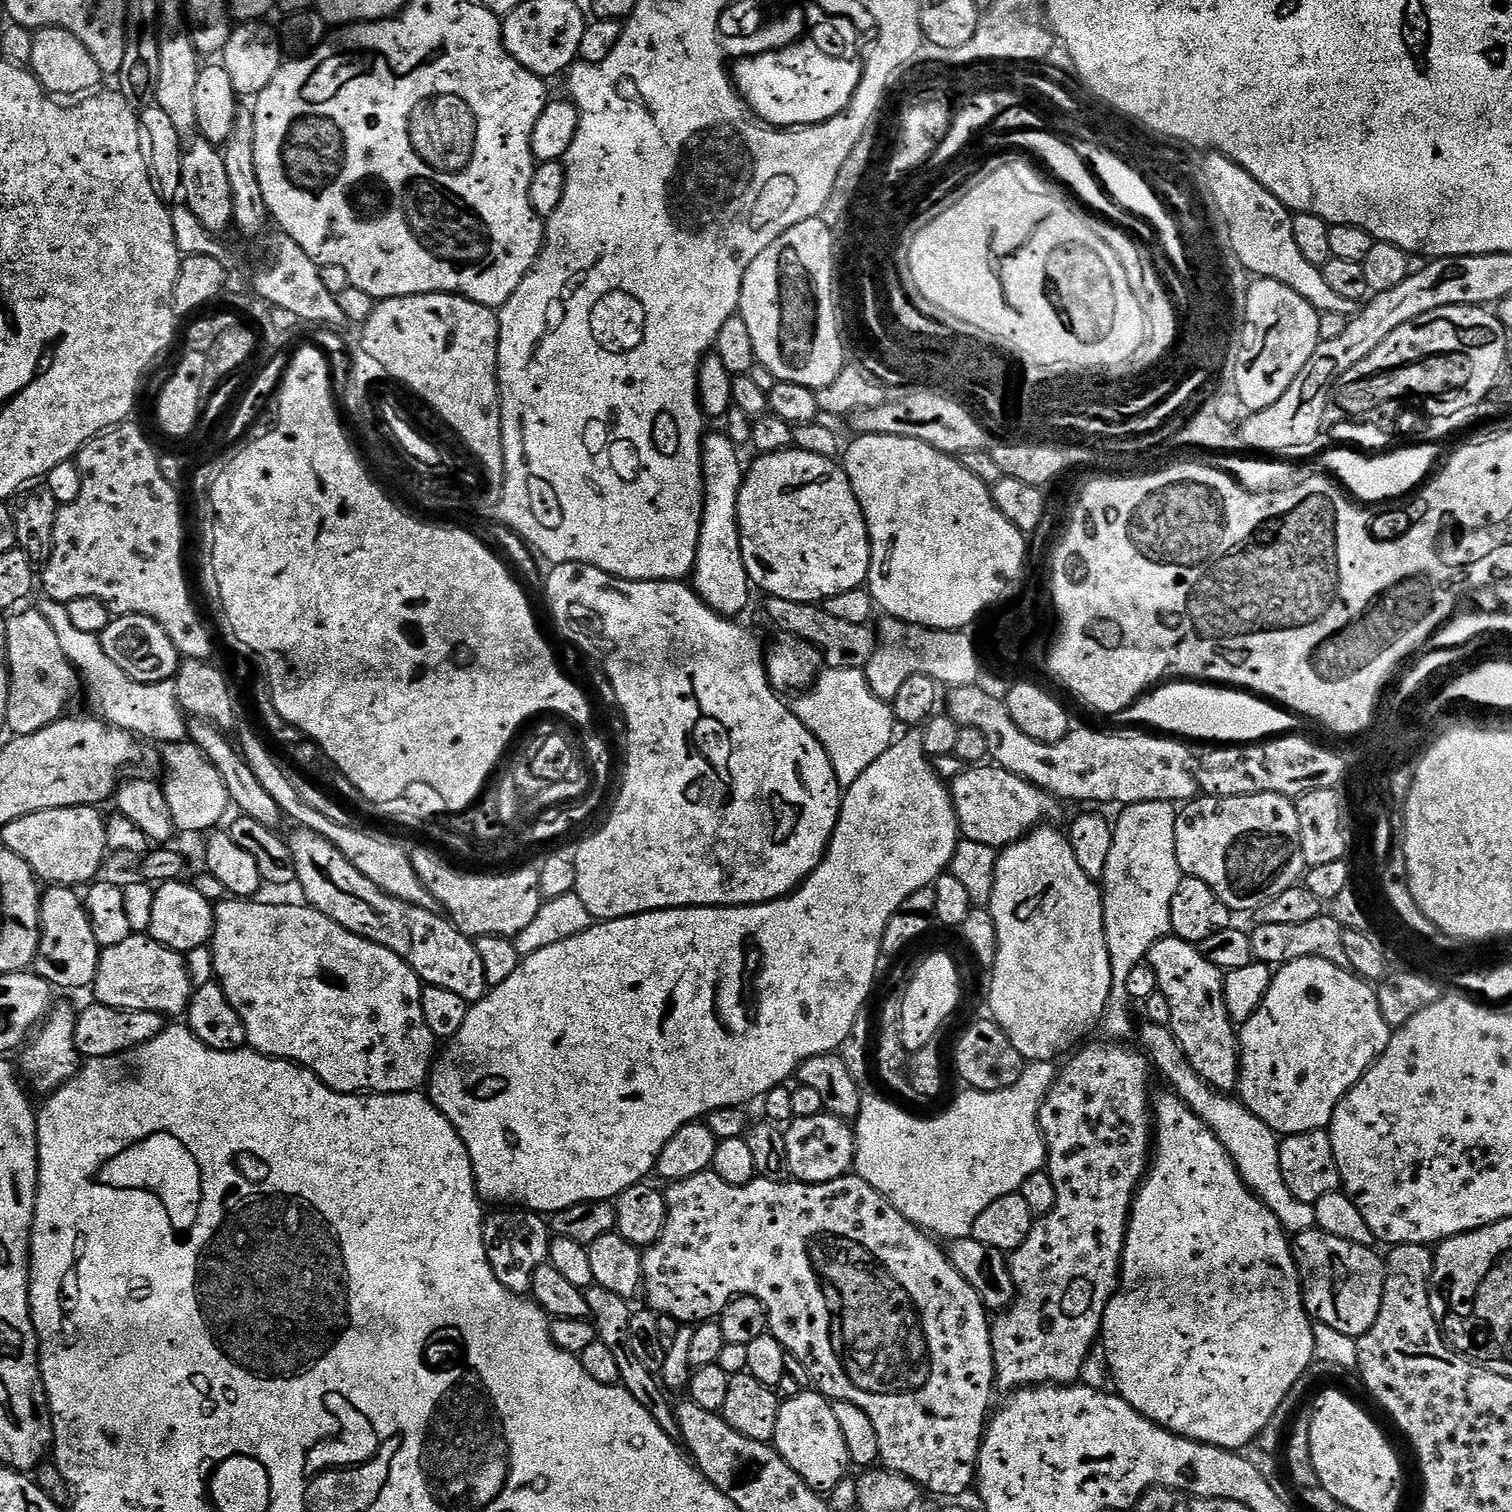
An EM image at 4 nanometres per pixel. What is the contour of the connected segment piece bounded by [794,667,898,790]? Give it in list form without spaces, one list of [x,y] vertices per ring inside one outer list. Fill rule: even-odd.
[[[825,667],[811,687],[801,691],[795,700],[796,717],[804,723],[806,730],[810,730],[810,734],[814,734],[814,738],[818,738],[818,742],[822,742],[834,766],[834,774],[838,778],[841,789],[847,790],[851,784],[858,782],[864,771],[878,758],[882,758],[884,751],[894,742],[895,736],[892,735],[895,734],[896,728],[898,729],[898,721],[892,714],[892,705],[872,689],[865,669]]]

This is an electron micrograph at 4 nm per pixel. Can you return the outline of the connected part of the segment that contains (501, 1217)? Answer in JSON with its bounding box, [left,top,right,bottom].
[484,1210,553,1294]

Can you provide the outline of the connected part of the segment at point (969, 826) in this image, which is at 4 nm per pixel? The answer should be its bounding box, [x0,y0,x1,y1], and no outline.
[950,766,1056,850]

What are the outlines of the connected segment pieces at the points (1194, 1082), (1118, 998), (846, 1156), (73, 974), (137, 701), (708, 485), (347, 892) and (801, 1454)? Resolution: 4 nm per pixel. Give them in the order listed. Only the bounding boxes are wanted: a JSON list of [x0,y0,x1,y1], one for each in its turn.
[[1138,1021,1316,1234],[1102,802,1182,1042],[785,1113,856,1184],[36,886,102,989],[38,598,189,746],[691,431,754,618],[287,827,490,1002],[774,1390,852,1494]]

